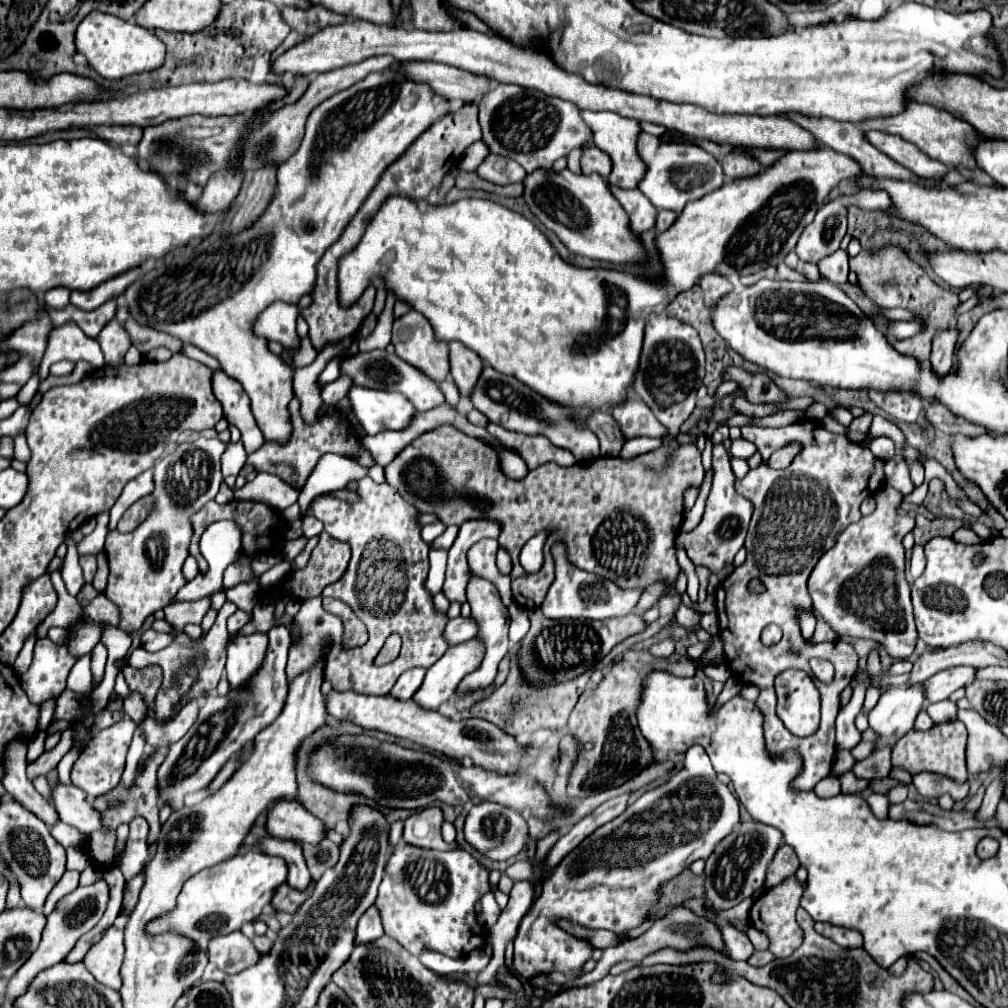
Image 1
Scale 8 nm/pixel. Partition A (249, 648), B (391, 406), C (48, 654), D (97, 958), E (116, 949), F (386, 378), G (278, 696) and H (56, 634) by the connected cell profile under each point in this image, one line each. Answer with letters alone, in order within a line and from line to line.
A
B
C
D E
F
G
H

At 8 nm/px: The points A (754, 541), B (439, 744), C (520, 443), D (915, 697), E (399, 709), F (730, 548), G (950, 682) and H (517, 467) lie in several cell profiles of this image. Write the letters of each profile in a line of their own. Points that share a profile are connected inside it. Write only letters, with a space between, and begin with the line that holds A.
A
B E
C
D
F
G
H

